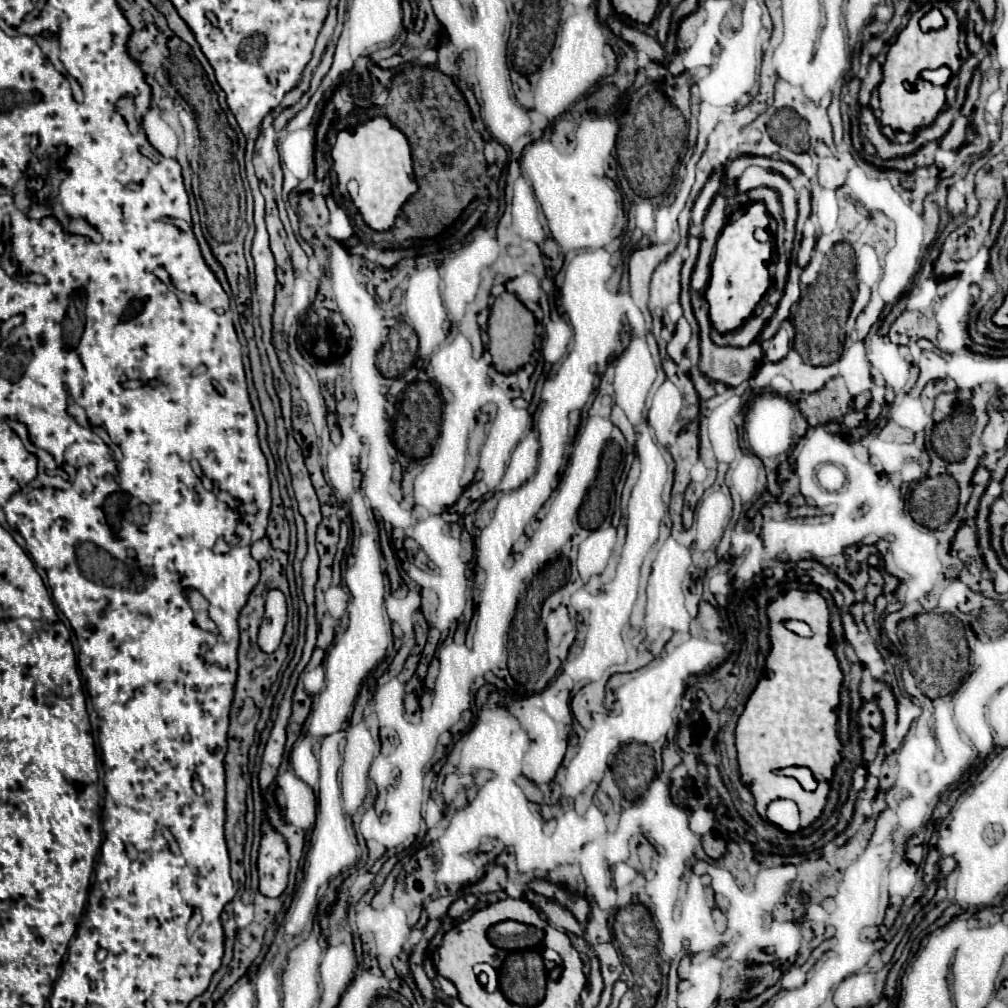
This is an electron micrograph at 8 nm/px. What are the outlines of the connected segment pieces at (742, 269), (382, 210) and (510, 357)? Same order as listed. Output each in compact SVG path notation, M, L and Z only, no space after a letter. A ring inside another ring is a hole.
M762 202L746 204L744 212L736 220L728 222L724 226L724 230L716 242L712 274L710 274L706 294L704 294L708 300L708 306L710 306L710 320L720 334L740 328L754 312L762 294L768 290L768 286L770 286L768 264L772 258L772 246L774 244L772 244L772 232L770 232L770 218L768 218L766 206ZM756 228L766 230L770 238L766 242L756 240L756 236L754 236Z
M386 116L364 120L354 128L356 130L342 130L336 136L336 144L332 146L334 172L338 174L340 192L352 198L370 228L382 232L394 224L402 204L418 190L412 172L410 146L406 136L394 128Z
M504 292L492 304L492 312L488 318L488 336L490 336L488 352L492 354L494 368L502 374L512 374L518 368L522 368L530 360L530 354L534 352L536 318L534 314L530 316L530 310L514 294Z

